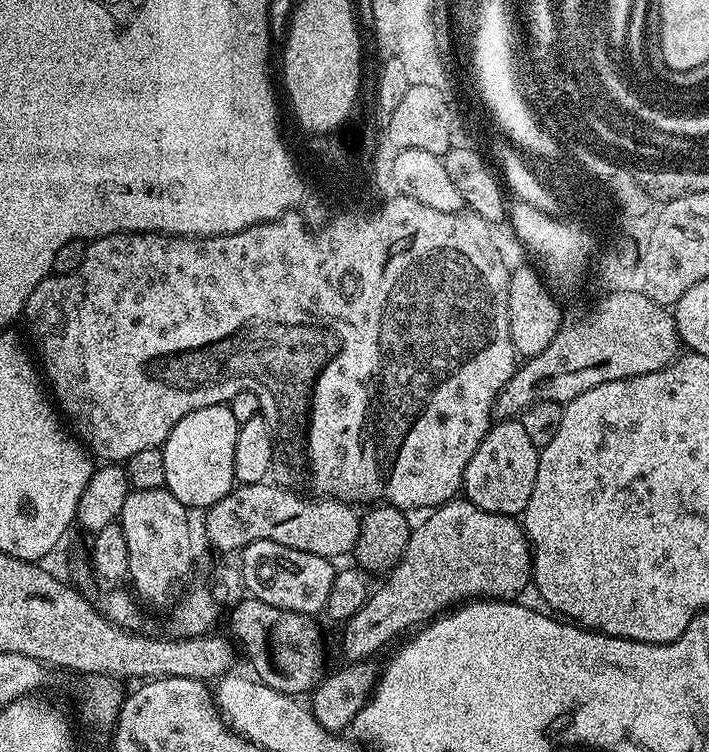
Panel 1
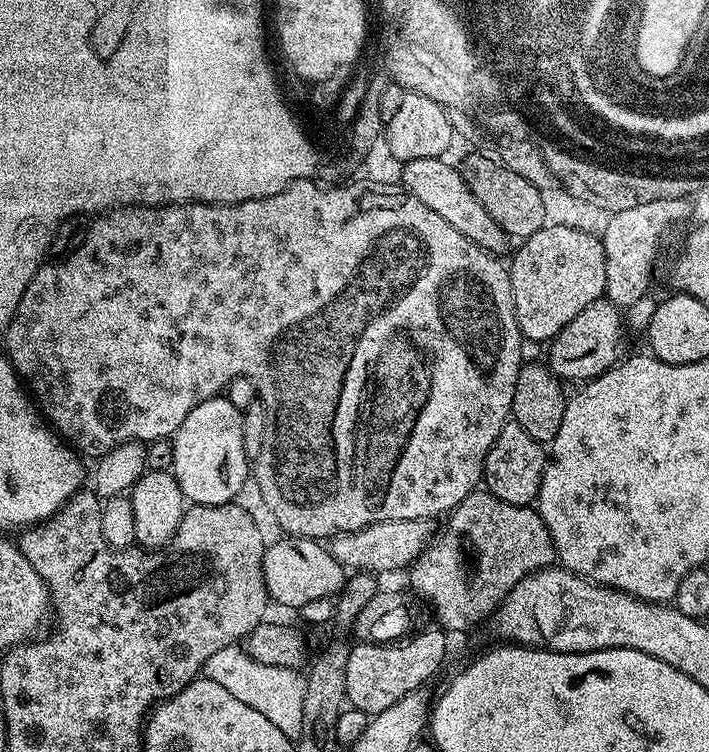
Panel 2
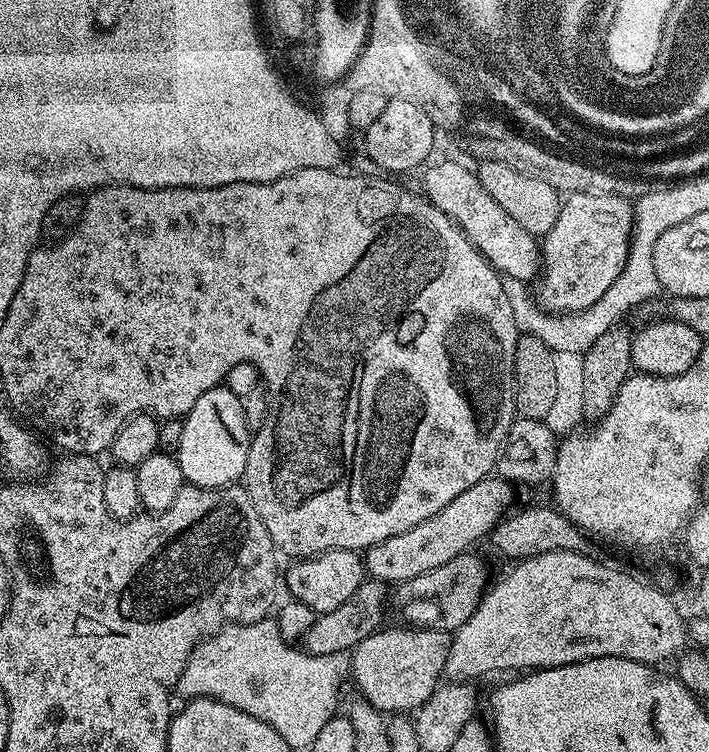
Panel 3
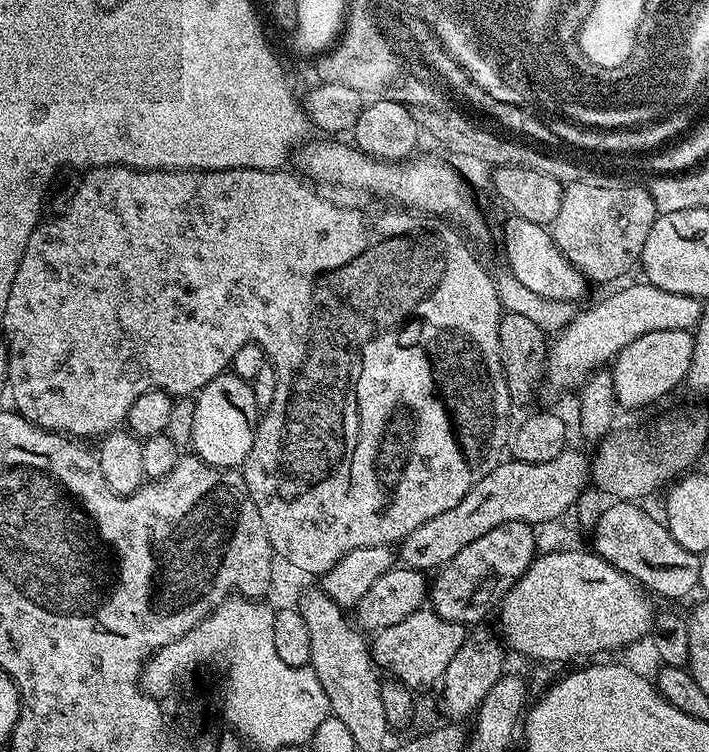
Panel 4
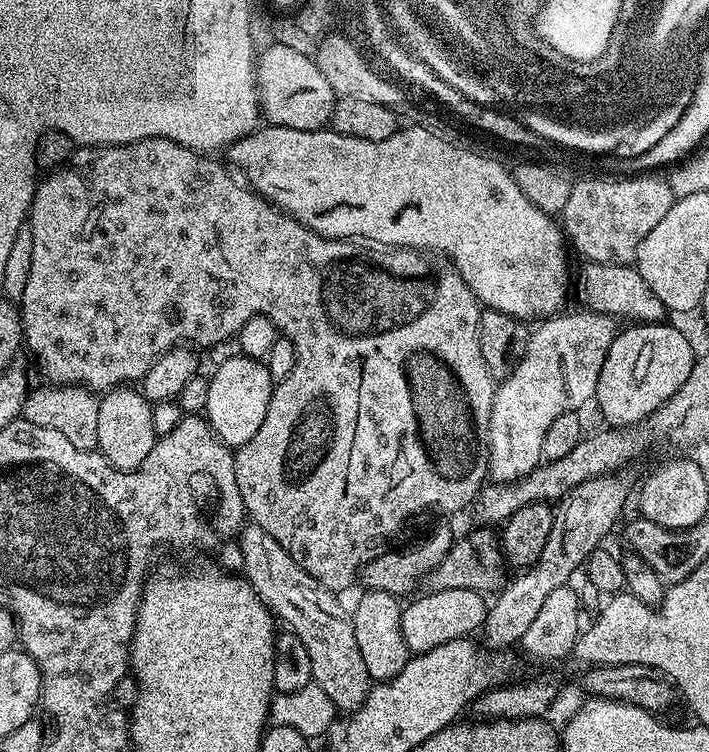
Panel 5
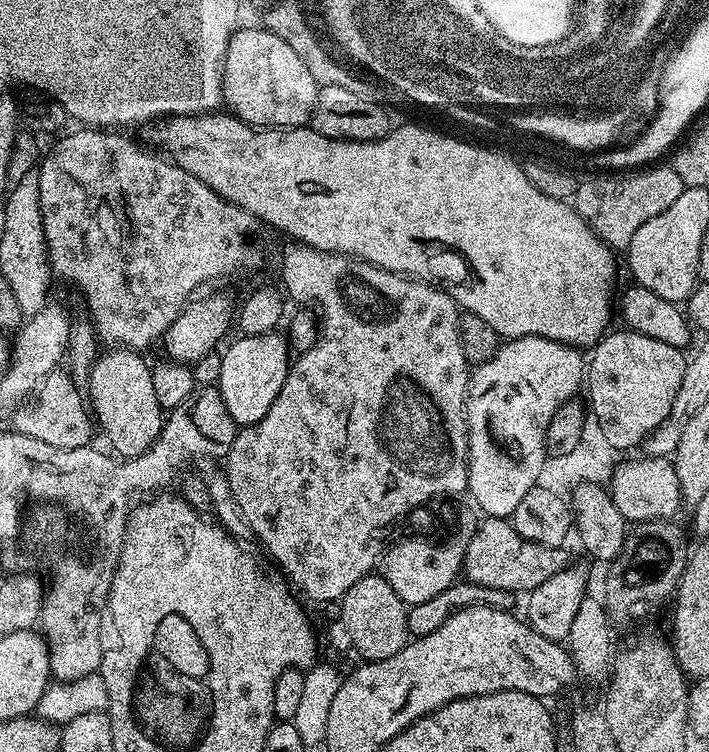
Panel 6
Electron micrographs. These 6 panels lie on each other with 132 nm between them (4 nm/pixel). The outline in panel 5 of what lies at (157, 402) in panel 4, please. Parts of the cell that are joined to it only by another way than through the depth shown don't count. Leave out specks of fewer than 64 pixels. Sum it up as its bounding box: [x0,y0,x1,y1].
[96,346,198,472]

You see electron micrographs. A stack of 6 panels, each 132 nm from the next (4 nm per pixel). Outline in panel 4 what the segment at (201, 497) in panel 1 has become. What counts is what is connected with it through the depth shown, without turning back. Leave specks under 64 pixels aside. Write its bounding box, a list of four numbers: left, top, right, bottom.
[191,370,258,469]

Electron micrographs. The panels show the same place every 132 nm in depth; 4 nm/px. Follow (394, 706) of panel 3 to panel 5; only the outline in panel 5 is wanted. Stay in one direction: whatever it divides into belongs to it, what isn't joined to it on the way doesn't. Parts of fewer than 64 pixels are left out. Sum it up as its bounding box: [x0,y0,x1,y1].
[400,589,490,653]

